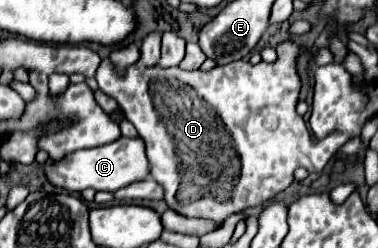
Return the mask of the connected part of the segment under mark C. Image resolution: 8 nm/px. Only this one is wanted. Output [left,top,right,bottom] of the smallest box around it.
[45,135,149,193]

